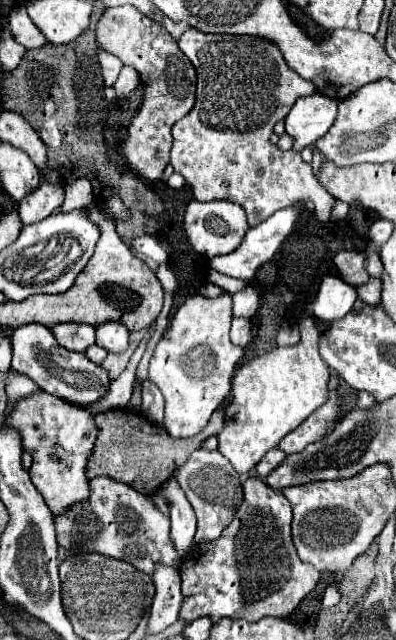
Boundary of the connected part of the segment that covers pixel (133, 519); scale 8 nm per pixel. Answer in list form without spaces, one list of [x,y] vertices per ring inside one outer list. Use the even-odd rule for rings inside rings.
[[[107,477],[91,479],[89,485],[91,497],[83,501],[83,505],[75,505],[75,509],[71,509],[67,517],[55,517],[59,547],[65,549],[65,553],[103,553],[107,557],[123,559],[143,573],[153,573],[157,563],[167,563],[169,567],[175,565],[181,555],[177,553],[169,537],[169,515],[159,513],[149,495],[143,495],[131,485]]]

